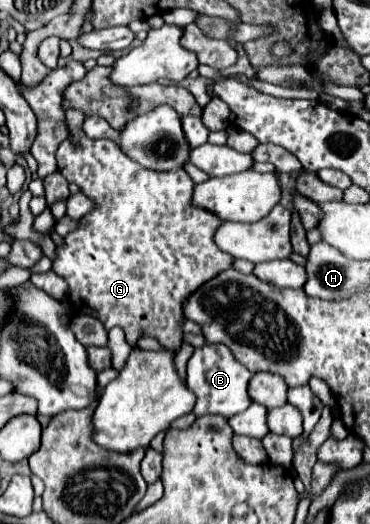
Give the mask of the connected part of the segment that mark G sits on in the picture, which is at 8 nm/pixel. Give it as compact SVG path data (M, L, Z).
M67 109L67 124L74 136L71 137L73 139L66 138L59 145L57 165L59 173L69 183L79 185L81 193L89 197L95 207L79 219L77 231L71 231L65 237L65 243L57 247L53 271L67 281L67 299L75 315L91 315L99 319L105 329L121 327L131 347L139 337L153 337L163 347L179 351L183 343L183 303L203 283L229 269L233 263L231 255L213 245L213 235L221 221L219 217L211 217L211 213L203 213L203 209L189 207L193 181L183 169L167 173L145 169L131 161L115 141L89 139L82 131L83 121L85 115L79 109Z

